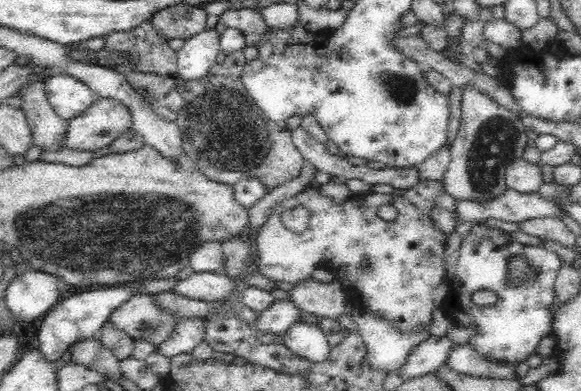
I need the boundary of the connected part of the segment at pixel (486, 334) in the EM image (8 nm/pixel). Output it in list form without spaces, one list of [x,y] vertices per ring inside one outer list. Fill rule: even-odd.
[[[476,223],[463,237],[456,273],[447,281],[448,293],[440,307],[450,321],[476,331],[468,344],[480,356],[510,365],[526,361],[529,355],[535,353],[540,340],[551,334],[555,314],[562,305],[554,291],[561,263],[556,253],[547,251],[543,246],[533,247],[510,241],[500,229]],[[516,255],[524,256],[536,275],[526,280],[524,285],[512,287],[508,284],[508,259]],[[482,289],[494,291],[498,301],[488,307],[475,305],[471,295]]]

